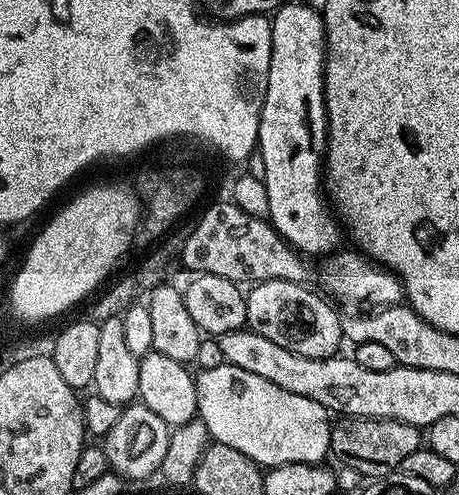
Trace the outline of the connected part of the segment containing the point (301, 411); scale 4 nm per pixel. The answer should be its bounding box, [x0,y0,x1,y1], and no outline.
[194,362,332,468]

